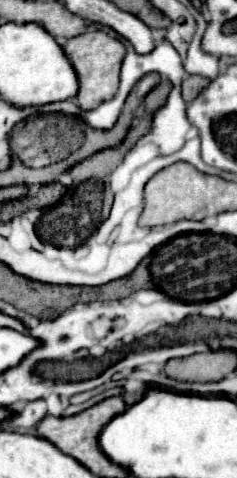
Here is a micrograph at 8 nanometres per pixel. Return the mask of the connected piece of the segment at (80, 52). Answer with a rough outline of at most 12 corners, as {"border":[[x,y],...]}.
{"border":[[104,31],[64,45],[84,111],[116,95],[126,47]]}

